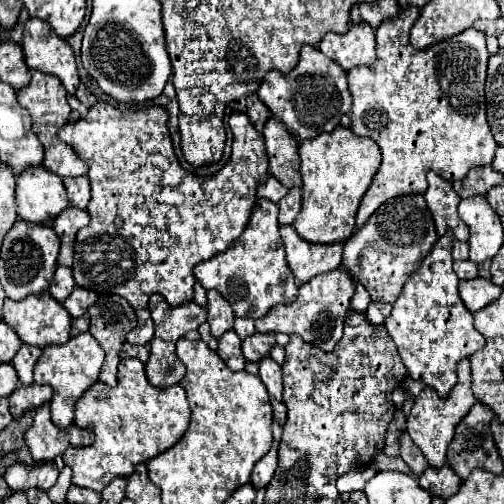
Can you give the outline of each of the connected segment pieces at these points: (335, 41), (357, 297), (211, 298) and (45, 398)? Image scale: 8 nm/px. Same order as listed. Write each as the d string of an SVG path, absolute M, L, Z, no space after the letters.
M352 24L346 34L326 34L318 50L342 66L344 72L376 62L376 32L368 24Z
M356 284L356 294L354 294L354 298L352 298L350 310L364 314L366 308L368 308L368 304L370 304L370 296L368 296L368 292L362 288L362 284Z
M208 292L208 324L212 328L214 338L220 338L224 332L232 330L234 326L234 312L232 306L218 294Z
M18 386L16 392L8 398L10 400L10 412L14 418L20 418L26 410L34 412L40 404L50 402L52 398L52 388L50 386Z

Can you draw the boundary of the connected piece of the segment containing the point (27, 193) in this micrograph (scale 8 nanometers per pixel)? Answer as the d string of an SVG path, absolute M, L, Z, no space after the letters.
M44 166L26 168L16 180L16 212L30 224L52 226L56 216L66 210L68 196L62 178Z

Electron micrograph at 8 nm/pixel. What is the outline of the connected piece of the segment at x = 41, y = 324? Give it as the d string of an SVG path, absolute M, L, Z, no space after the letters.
M48 292L42 294L32 294L20 302L14 300L4 300L4 322L20 336L24 344L46 348L46 346L56 346L64 344L70 340L70 314L64 310L64 306L58 300L52 300Z

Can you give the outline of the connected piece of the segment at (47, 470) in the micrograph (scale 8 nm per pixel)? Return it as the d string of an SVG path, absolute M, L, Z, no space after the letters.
M14 464L6 470L4 480L8 482L8 488L18 492L26 492L28 488L44 488L44 492L48 492L54 482L58 478L58 468L54 464L34 464L34 466L26 466L26 464Z

